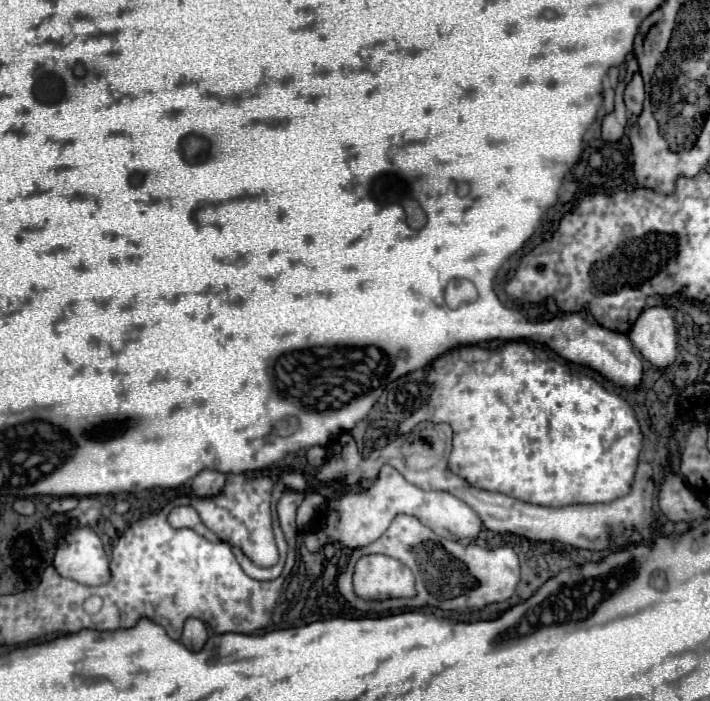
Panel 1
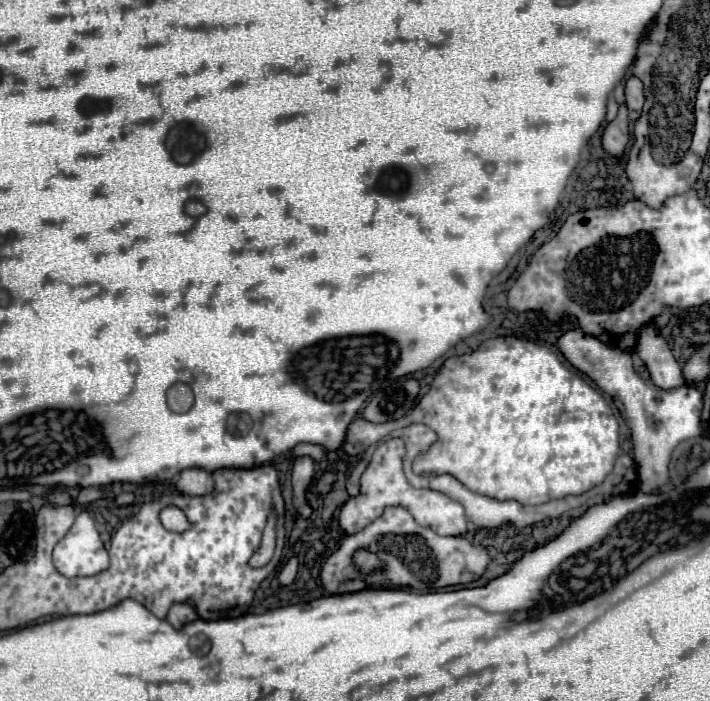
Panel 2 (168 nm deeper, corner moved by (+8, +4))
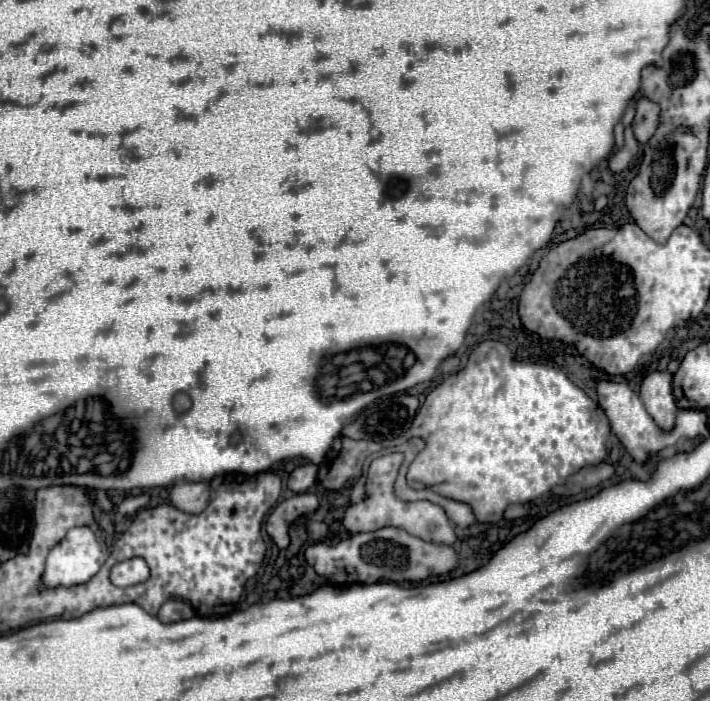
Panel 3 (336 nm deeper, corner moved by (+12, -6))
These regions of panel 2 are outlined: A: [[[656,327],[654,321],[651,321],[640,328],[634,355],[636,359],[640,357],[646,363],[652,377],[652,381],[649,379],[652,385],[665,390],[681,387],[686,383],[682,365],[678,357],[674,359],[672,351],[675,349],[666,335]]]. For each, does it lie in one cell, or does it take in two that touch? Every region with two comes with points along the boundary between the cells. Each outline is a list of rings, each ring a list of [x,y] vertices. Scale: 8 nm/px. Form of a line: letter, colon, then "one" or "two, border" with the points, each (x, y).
A: one

